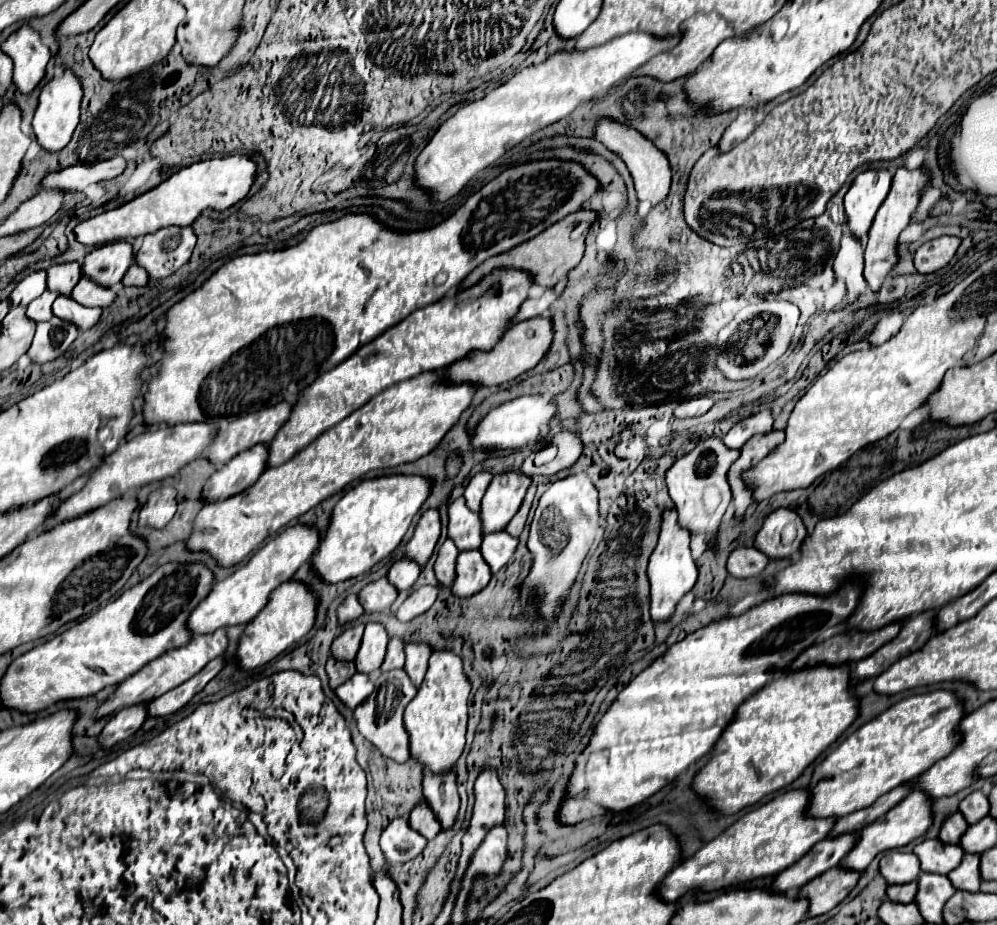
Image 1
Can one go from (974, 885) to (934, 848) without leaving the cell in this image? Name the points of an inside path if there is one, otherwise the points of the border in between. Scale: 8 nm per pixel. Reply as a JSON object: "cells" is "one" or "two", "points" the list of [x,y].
{"cells":"two","points":[[948,876],[950,871],[953,871],[958,865],[962,864],[962,859],[966,853]]}

